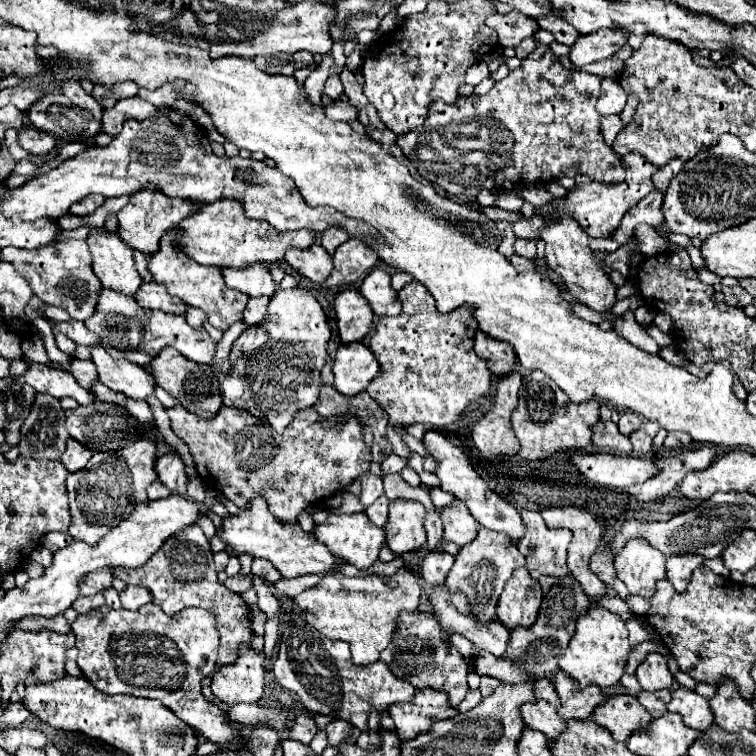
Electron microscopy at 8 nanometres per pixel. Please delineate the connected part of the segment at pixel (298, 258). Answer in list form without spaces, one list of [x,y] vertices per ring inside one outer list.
[[[314,244],[310,250],[288,250],[288,256],[284,260],[296,272],[300,272],[316,284],[324,284],[334,270],[332,256],[320,244]]]

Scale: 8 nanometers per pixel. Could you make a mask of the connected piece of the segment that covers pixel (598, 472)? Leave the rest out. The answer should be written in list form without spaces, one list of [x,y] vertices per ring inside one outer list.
[[[574,452],[570,456],[570,464],[574,464],[578,472],[592,484],[608,486],[614,490],[626,490],[634,484],[646,482],[656,474],[656,468],[648,458],[614,456],[604,452]]]

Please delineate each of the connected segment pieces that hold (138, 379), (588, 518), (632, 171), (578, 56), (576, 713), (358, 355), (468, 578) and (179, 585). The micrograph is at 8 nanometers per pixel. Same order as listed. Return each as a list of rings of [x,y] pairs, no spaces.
[[[102,346],[92,348],[92,362],[98,370],[98,380],[114,392],[124,392],[128,398],[146,400],[154,394],[156,382],[154,376],[138,364],[132,364],[124,358],[116,360]]]
[[[576,506],[566,508],[544,508],[542,518],[548,528],[570,528],[572,530],[572,542],[570,542],[570,554],[568,564],[570,572],[578,578],[578,582],[584,582],[584,592],[592,598],[604,596],[606,586],[598,580],[598,576],[588,568],[588,560],[592,552],[596,550],[598,540],[602,538],[604,530],[596,522],[596,518]]]
[[[630,152],[622,158],[622,164],[626,168],[626,180],[620,184],[600,184],[600,182],[590,182],[590,184],[576,184],[572,190],[568,190],[566,196],[562,198],[554,198],[552,202],[546,202],[542,208],[536,210],[536,214],[532,218],[520,218],[518,222],[514,222],[514,234],[518,238],[524,240],[540,240],[540,234],[544,228],[550,226],[552,218],[550,214],[568,214],[570,218],[574,218],[584,232],[590,238],[612,238],[612,234],[616,232],[616,228],[620,226],[622,216],[636,206],[648,192],[652,192],[654,184],[652,184],[652,174],[656,170],[654,164],[648,164],[648,160],[644,160],[638,152]]]
[[[606,28],[604,32],[592,32],[588,36],[580,36],[572,46],[570,60],[576,66],[586,66],[598,60],[612,58],[628,44],[628,34],[624,30]]]
[[[558,670],[552,678],[556,694],[560,698],[560,716],[564,720],[568,718],[576,718],[576,720],[584,720],[590,718],[594,708],[600,706],[600,702],[606,700],[606,696],[602,694],[600,688],[596,688],[596,684],[590,686],[590,690],[582,690],[576,680],[572,680],[568,674],[564,674],[562,670]]]
[[[364,342],[342,344],[334,358],[334,388],[344,396],[354,396],[356,392],[366,390],[378,370],[380,364]]]
[[[480,528],[474,542],[458,550],[456,562],[446,578],[446,584],[452,590],[462,590],[468,596],[474,612],[478,612],[478,616],[496,618],[496,600],[500,598],[504,582],[508,580],[508,576],[512,576],[514,568],[524,564],[526,564],[526,556],[518,552],[516,542],[510,536]]]
[[[192,524],[182,532],[170,536],[142,568],[114,568],[114,576],[124,580],[126,584],[146,586],[152,594],[152,602],[166,614],[174,616],[188,606],[198,606],[212,612],[216,616],[216,628],[220,632],[218,664],[234,664],[238,658],[238,644],[250,642],[250,610],[238,594],[218,584],[210,542],[198,524]]]

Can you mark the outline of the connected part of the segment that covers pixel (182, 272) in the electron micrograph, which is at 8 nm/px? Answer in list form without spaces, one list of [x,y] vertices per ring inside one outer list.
[[[180,228],[168,230],[160,240],[160,248],[148,256],[148,270],[154,278],[154,282],[164,284],[172,296],[180,298],[188,306],[202,308],[208,314],[208,320],[212,326],[216,326],[220,330],[230,328],[234,322],[238,322],[242,318],[242,312],[244,312],[250,296],[240,290],[228,288],[224,284],[224,276],[222,276],[220,268],[202,266],[196,260],[192,260],[190,256],[184,256],[182,248],[176,244],[180,234],[182,234]]]

